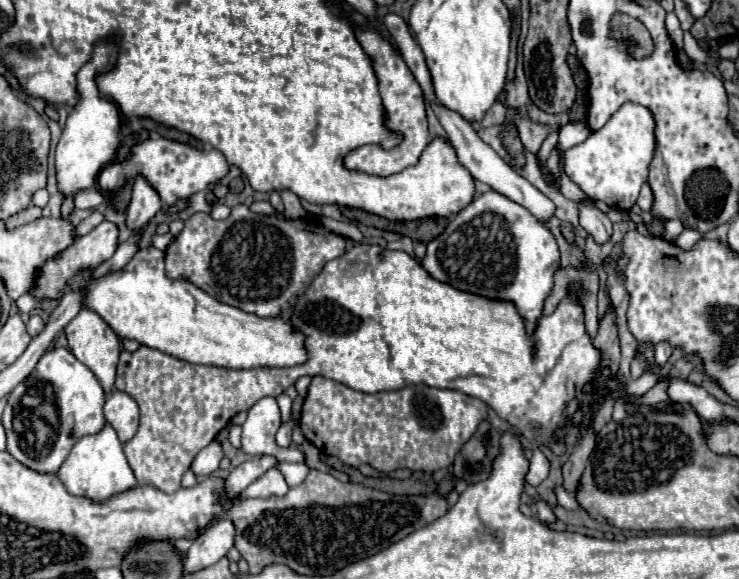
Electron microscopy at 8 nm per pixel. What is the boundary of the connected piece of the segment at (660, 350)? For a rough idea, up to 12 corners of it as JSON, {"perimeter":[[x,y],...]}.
{"perimeter":[[666,340],[656,344],[656,364],[664,364],[672,354]]}

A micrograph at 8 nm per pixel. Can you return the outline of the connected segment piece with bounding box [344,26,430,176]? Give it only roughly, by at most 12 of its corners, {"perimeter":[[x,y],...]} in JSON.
{"perimeter":[[356,26],[384,106],[402,142],[364,144],[344,168],[392,176],[430,144],[426,98],[398,50],[378,30]]}

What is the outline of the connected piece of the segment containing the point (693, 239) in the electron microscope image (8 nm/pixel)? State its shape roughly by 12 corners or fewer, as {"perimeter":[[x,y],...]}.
{"perimeter":[[684,229],[676,245],[690,250],[702,237],[697,230]]}

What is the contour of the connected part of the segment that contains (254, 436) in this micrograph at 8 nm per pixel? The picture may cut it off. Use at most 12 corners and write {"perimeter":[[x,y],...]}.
{"perimeter":[[262,398],[242,426],[242,450],[248,456],[276,456],[292,462],[278,448],[280,428],[276,398]]}

